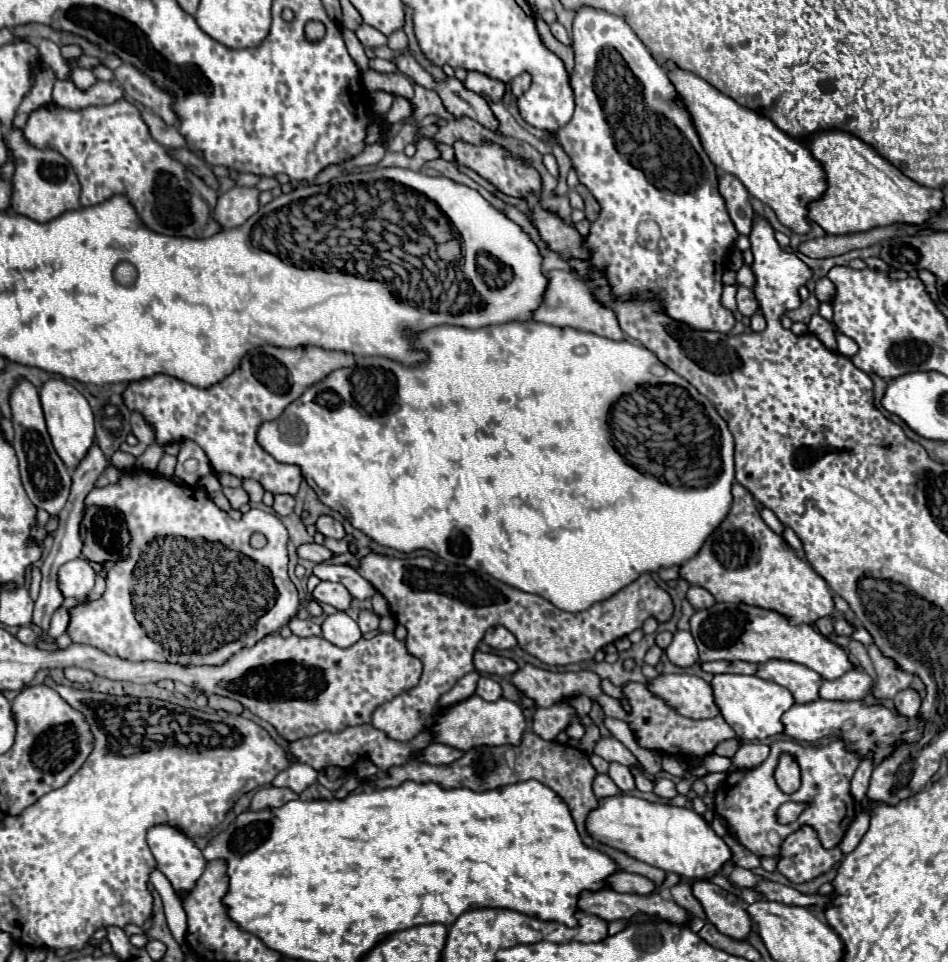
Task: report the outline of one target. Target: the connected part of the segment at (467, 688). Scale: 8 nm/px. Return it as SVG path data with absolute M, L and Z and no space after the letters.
M476 670L470 672L470 674L466 674L464 678L460 678L456 682L456 686L440 698L440 706L450 706L454 702L460 702L460 700L466 700L468 696L472 696L474 690L476 690L478 678L480 678L480 672L476 672Z

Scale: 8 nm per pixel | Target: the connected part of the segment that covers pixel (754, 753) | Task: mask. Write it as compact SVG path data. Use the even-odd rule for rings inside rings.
M742 744L732 758L732 764L738 770L750 770L760 766L768 758L768 754L770 754L768 744Z

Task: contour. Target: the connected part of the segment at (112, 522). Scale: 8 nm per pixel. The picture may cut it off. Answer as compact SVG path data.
M84 508L80 522L82 554L102 564L104 560L120 560L128 554L128 528L124 516L108 508Z

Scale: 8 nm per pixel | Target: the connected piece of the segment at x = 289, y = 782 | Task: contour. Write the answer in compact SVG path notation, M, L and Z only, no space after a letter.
M294 762L294 764L290 764L286 770L282 770L282 772L274 778L272 784L280 786L280 788L292 788L294 792L300 794L304 788L308 788L310 784L316 782L316 776L318 776L318 772L316 772L312 766Z

